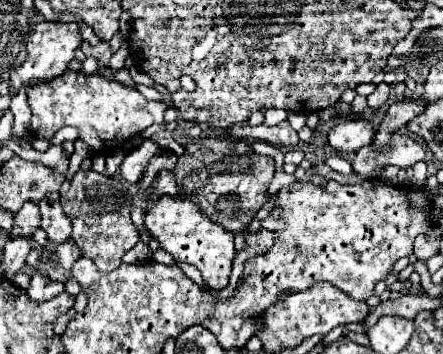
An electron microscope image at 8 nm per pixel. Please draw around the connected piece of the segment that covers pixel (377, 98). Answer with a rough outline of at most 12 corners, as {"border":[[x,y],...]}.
{"border":[[381,82],[368,97],[372,109],[382,106],[391,92],[391,85]]}

